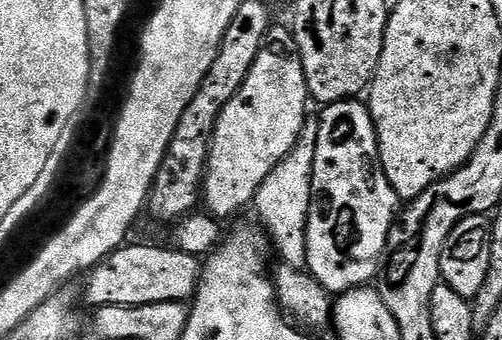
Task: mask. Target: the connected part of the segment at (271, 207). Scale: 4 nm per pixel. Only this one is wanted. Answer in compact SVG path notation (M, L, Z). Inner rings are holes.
M312 114L305 115L298 142L291 148L291 153L266 176L266 181L262 182L252 203L275 255L277 252L283 263L299 271L305 271L308 267L306 230L308 229L310 194L313 193L314 155L319 129L319 117L314 114L313 116Z

